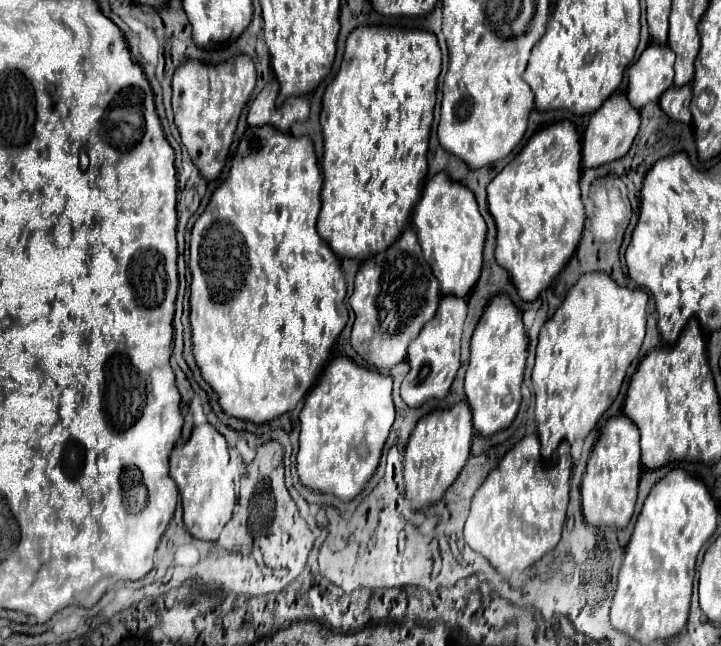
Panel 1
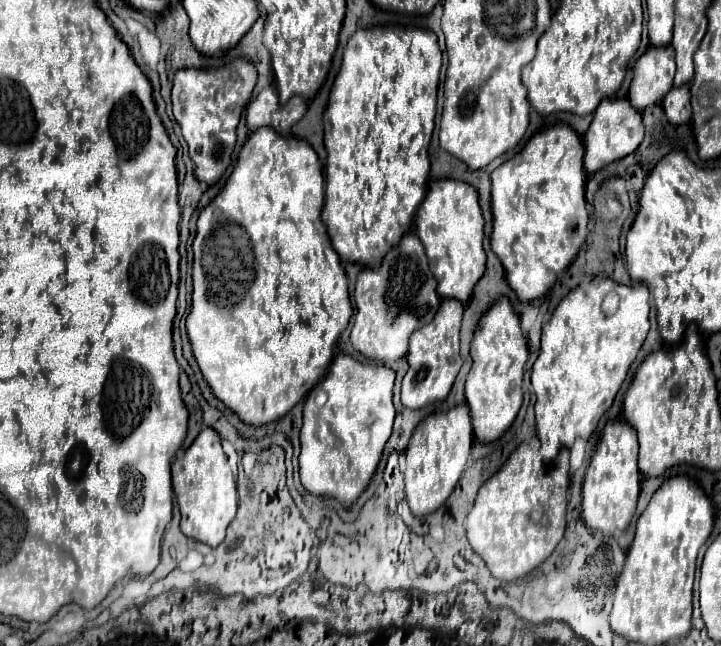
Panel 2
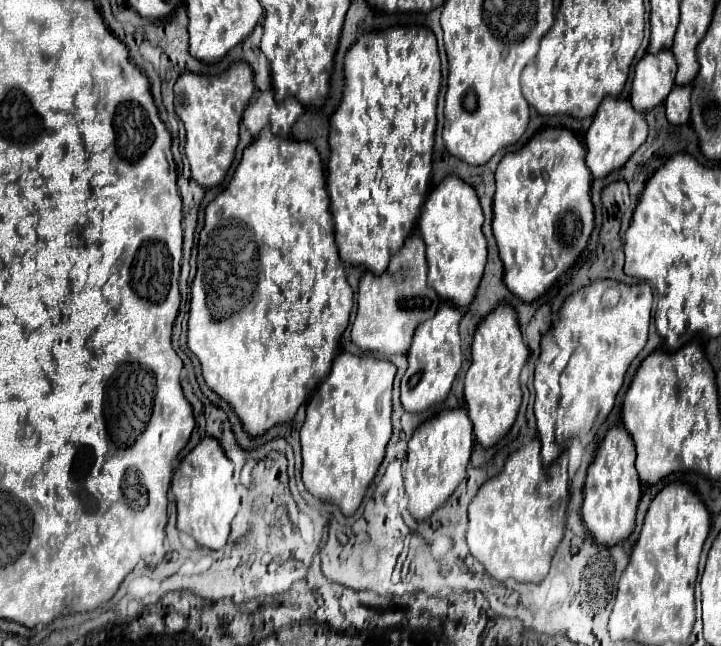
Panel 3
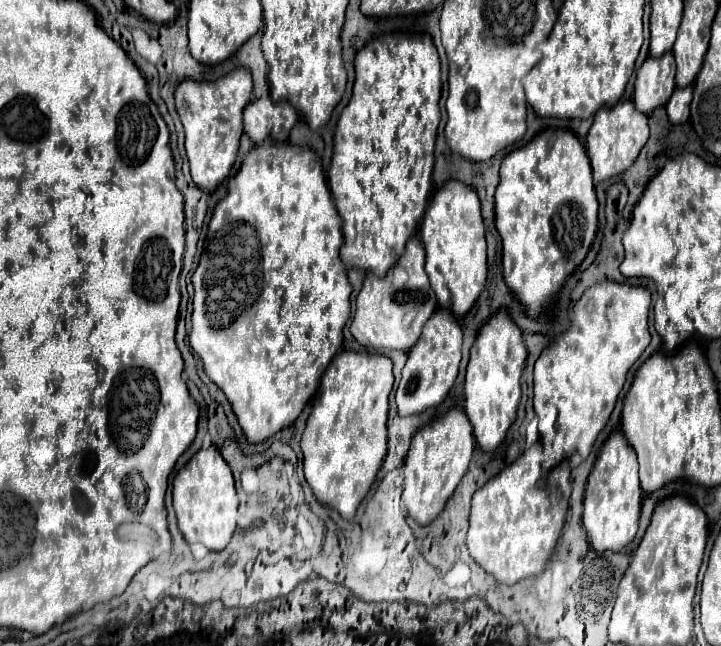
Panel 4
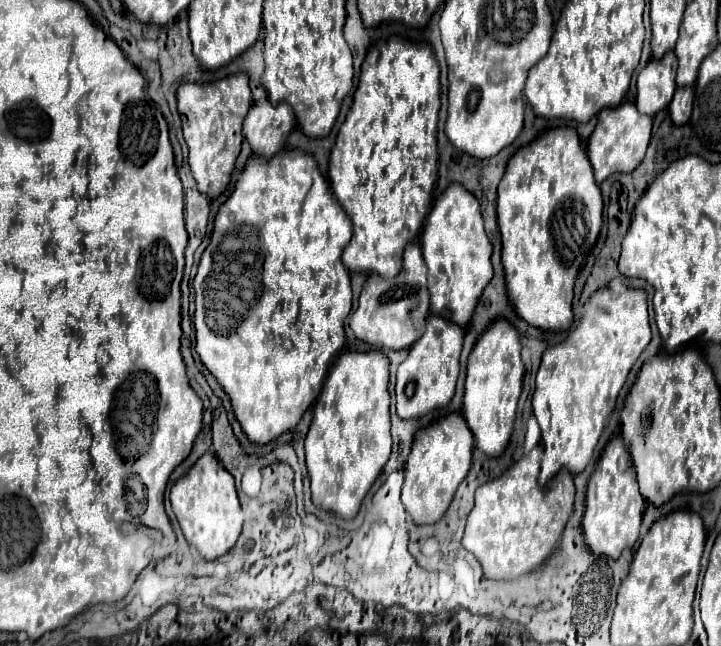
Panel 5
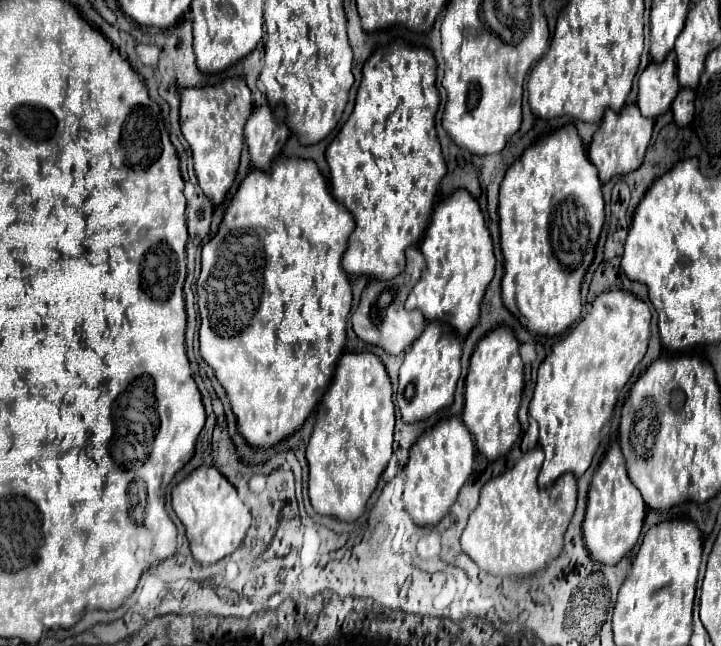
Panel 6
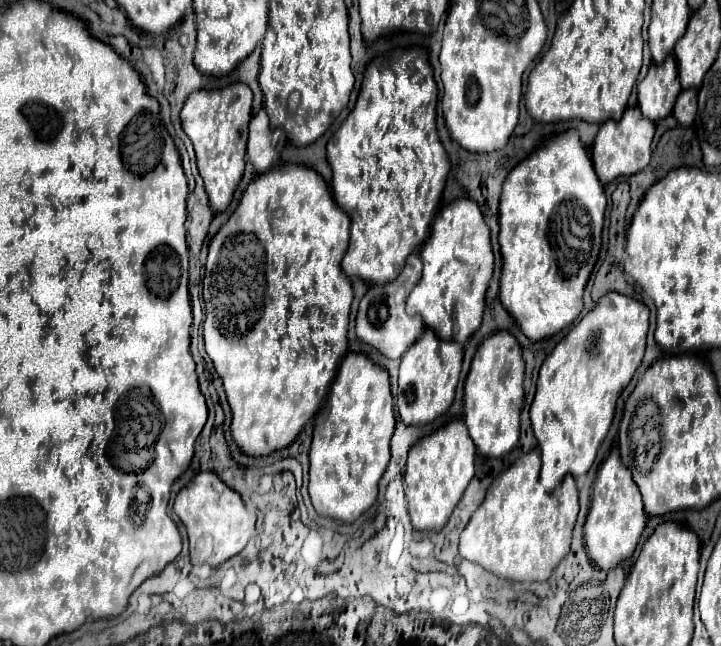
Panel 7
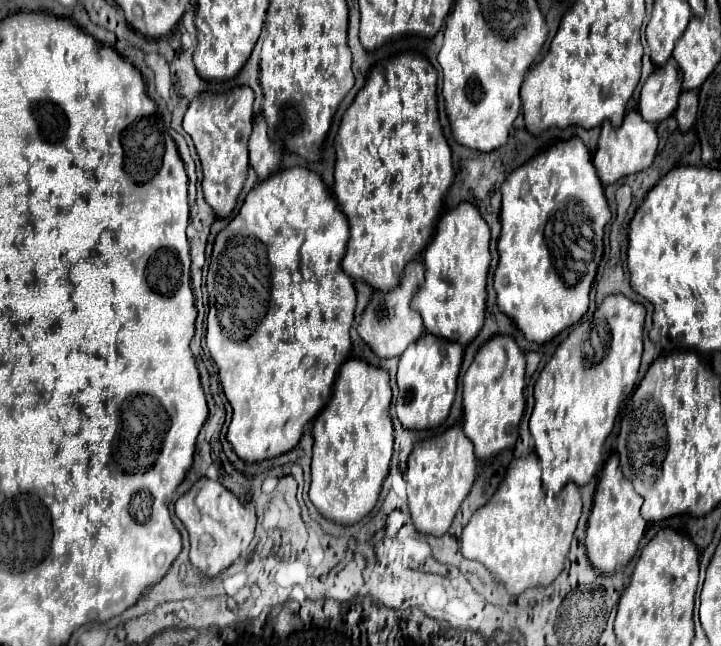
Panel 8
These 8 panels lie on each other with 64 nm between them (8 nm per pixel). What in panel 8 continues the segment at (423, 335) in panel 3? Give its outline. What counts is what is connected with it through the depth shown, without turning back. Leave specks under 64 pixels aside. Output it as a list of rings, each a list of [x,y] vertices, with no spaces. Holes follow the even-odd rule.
[[[426,332],[420,340],[406,348],[398,364],[398,398],[396,398],[396,416],[404,428],[424,430],[444,422],[454,402],[462,354],[464,348],[460,344],[450,340],[436,340],[436,336],[432,336],[430,332]]]

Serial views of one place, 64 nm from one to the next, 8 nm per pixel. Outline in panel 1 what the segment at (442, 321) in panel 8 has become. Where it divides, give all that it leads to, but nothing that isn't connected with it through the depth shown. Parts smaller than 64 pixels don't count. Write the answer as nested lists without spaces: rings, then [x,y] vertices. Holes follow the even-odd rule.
[[[438,172],[424,184],[420,200],[412,212],[412,224],[418,232],[424,260],[428,260],[434,276],[438,278],[442,294],[466,298],[480,276],[486,238],[486,224],[478,212],[474,194],[464,184],[452,180],[446,172]]]

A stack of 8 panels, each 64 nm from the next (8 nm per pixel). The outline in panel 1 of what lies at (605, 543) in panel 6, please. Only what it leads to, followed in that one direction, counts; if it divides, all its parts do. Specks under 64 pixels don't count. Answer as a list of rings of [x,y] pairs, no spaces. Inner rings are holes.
[[[614,416],[602,428],[598,442],[594,444],[588,458],[586,474],[582,480],[584,520],[592,526],[624,528],[634,512],[640,474],[640,434],[636,432],[636,424],[632,424],[626,416]]]

